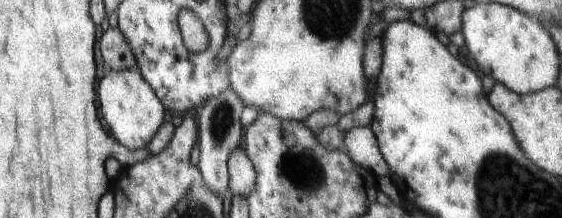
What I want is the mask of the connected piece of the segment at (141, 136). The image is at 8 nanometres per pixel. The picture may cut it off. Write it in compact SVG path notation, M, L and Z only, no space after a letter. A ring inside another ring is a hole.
M138 67L129 68L129 70L115 71L108 70L107 75L102 79L100 86L102 112L104 114L107 124L115 137L122 142L124 146L131 150L139 150L139 148L148 148L149 141L157 129L163 124L165 120L165 108L155 95L149 82L143 78L141 70Z

